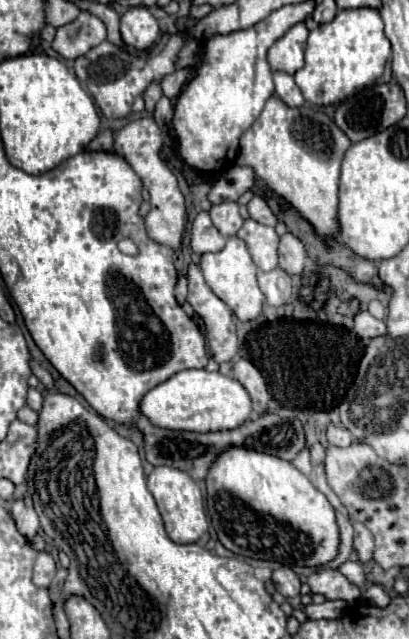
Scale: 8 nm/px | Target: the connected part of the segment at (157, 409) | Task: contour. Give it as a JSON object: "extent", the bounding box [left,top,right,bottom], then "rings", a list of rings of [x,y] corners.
{"extent":[140,368,252,432],"rings":[[[203,368],[176,372],[166,382],[148,390],[142,396],[140,412],[158,428],[214,432],[240,426],[252,414],[252,402],[238,380],[220,374],[219,370]]]}

